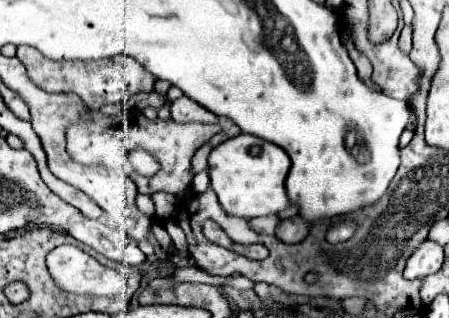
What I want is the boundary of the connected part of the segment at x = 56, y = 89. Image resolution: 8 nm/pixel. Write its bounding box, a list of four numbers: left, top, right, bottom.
[17,45,157,111]

